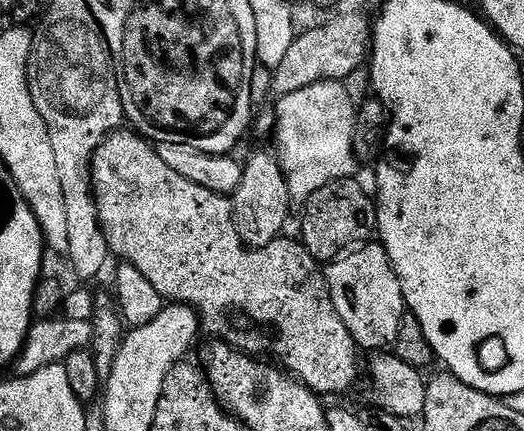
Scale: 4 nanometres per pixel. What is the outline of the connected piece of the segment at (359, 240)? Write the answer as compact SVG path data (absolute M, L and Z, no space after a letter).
M357 179L332 181L304 204L300 244L318 263L332 263L371 244L377 237L377 202Z

